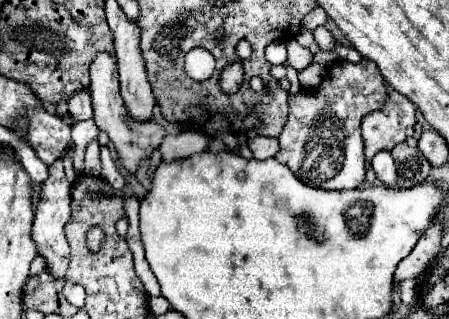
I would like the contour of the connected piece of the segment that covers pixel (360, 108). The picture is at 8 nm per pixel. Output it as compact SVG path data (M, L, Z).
M364 58L358 64L338 60L328 68L316 92L298 92L290 98L290 114L280 134L280 150L274 158L286 164L298 180L312 188L358 188L366 172L360 120L364 114L382 106L386 92L386 82L370 60Z

